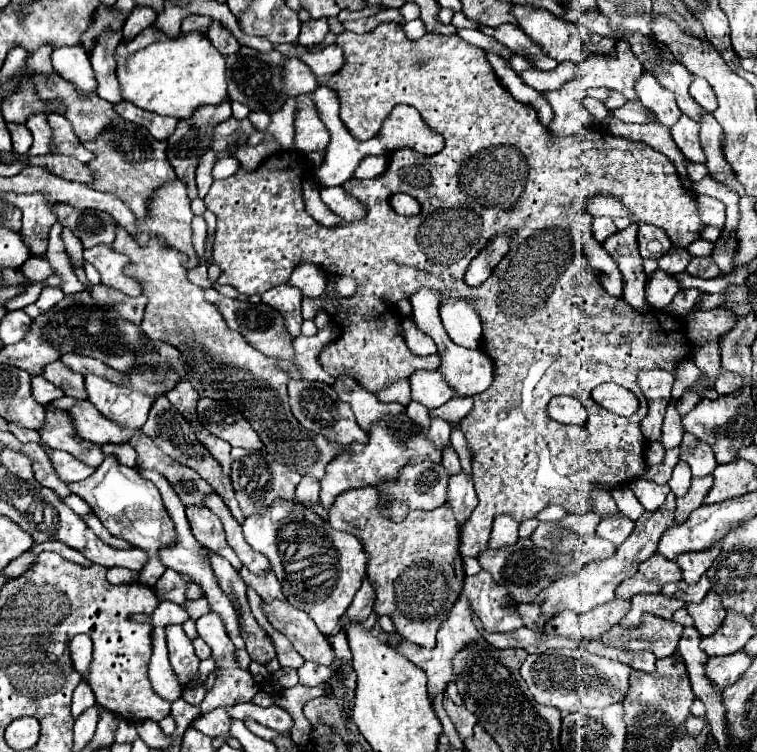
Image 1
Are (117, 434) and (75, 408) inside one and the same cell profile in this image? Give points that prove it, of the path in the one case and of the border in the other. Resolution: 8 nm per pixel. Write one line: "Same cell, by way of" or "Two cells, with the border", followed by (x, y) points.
Same cell, by way of (86, 425)

